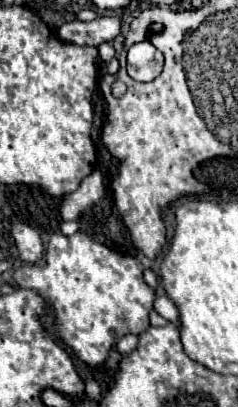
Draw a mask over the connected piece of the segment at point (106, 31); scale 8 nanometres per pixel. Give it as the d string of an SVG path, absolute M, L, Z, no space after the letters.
M102 16L92 22L68 22L66 40L78 46L98 46L102 42L112 42L120 34L120 20L112 16Z

